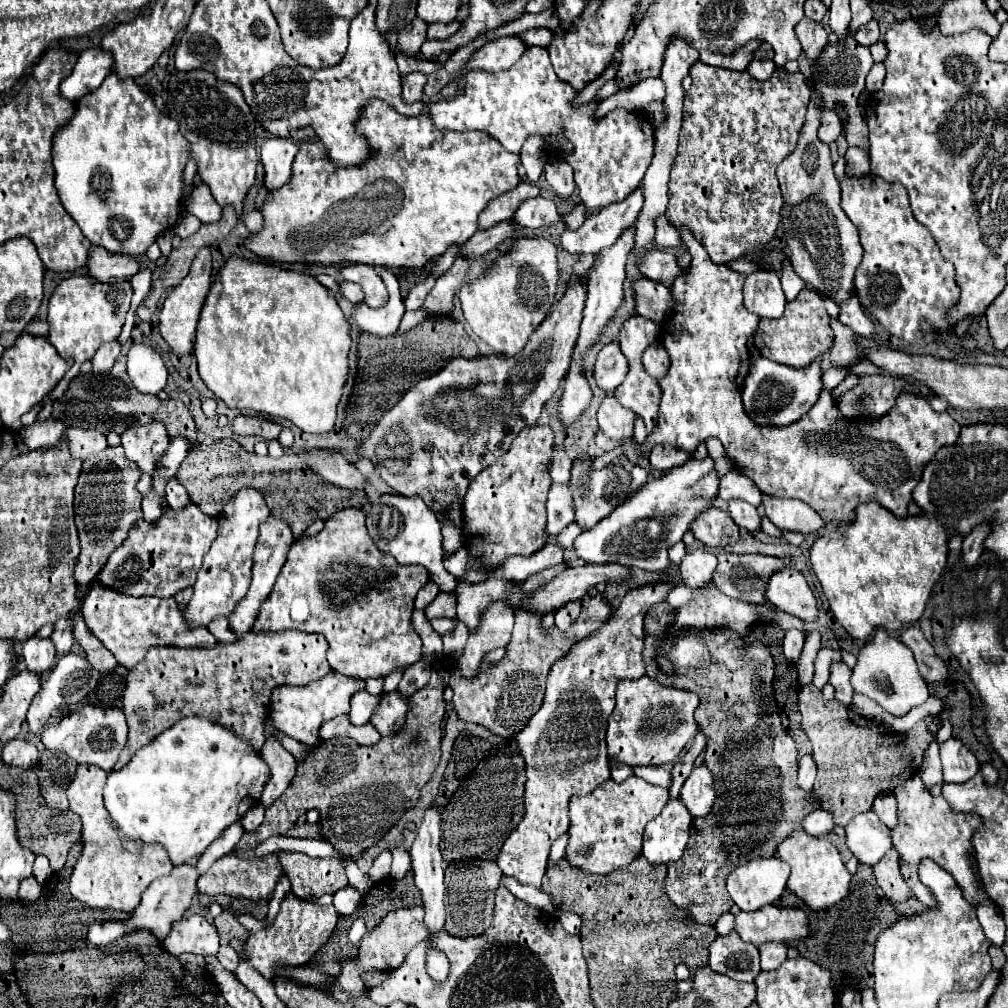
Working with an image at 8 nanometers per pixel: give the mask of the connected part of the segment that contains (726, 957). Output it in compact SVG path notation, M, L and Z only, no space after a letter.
M735 932L719 936L709 948L709 966L739 982L753 982L761 972L759 950L753 944L745 944Z

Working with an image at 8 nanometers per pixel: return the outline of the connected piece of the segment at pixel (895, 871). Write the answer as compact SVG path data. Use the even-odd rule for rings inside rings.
M889 850L879 862L877 866L873 866L873 872L875 872L875 878L877 878L877 884L881 886L881 890L885 892L885 896L895 902L895 904L903 904L907 902L913 894L907 886L907 882L903 880L901 876L901 870L899 870L899 854L897 850Z

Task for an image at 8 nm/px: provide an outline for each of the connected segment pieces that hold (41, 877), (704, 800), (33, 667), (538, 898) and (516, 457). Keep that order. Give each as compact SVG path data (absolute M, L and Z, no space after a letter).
M37 856L35 858L35 866L33 866L33 874L39 880L39 883L44 884L51 878L51 866L49 860L45 856Z
M701 766L691 772L691 776L685 780L681 788L683 804L687 804L691 816L705 816L709 814L709 808L715 800L715 788L713 788L713 776L711 772Z
M29 638L21 648L21 658L23 658L23 664L27 670L37 672L39 676L47 676L53 668L57 652L49 638L47 640Z
M503 876L503 886L507 886L519 900L529 902L533 908L543 908L545 912L555 914L555 906L553 906L553 902L551 902L551 896L545 894L543 890L537 890L537 888L533 888L533 886L523 886L523 884L519 884L517 880L507 878L507 876Z
M529 426L519 432L519 436L513 440L509 452L501 456L501 460L493 462L489 468L479 472L467 488L467 494L463 498L463 514L465 514L465 542L467 548L473 550L473 556L483 556L487 566L501 564L511 554L533 554L543 548L545 544L545 500L547 490L551 486L549 480L549 462L551 462L551 448L553 448L553 430L551 426Z

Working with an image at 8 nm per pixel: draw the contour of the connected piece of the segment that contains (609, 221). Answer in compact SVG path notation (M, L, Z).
M635 188L625 200L621 202L615 202L615 204L609 204L607 208L603 208L597 216L589 216L585 220L585 224L579 228L579 230L565 230L563 236L561 236L561 244L567 252L571 254L599 254L603 248L609 248L617 242L617 238L633 226L633 220L637 218L637 212L641 210L641 204L643 204L643 190L641 188Z

